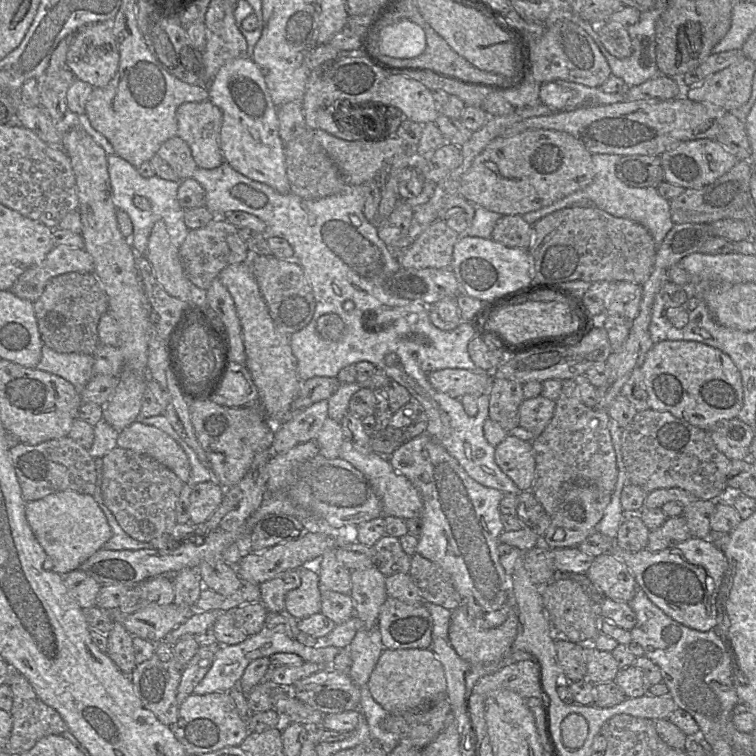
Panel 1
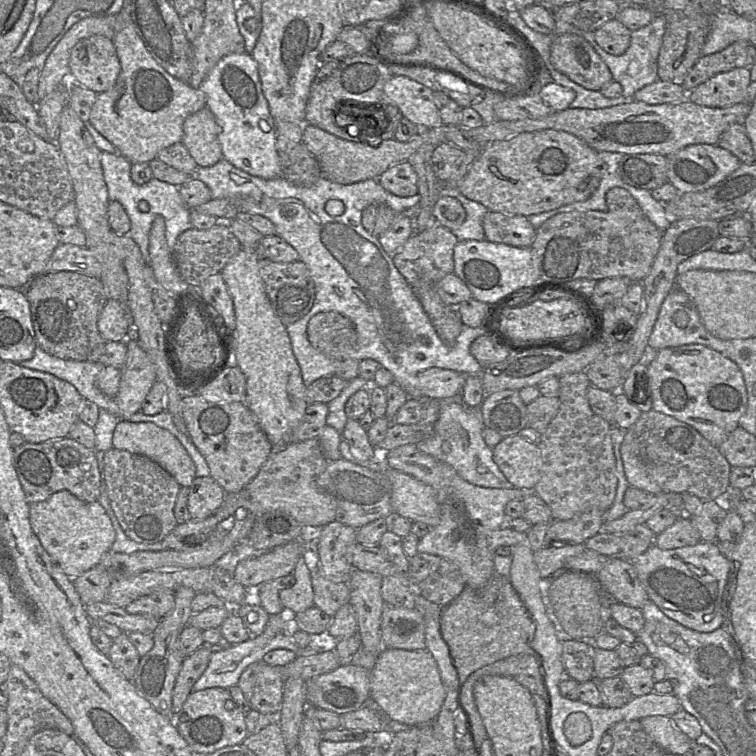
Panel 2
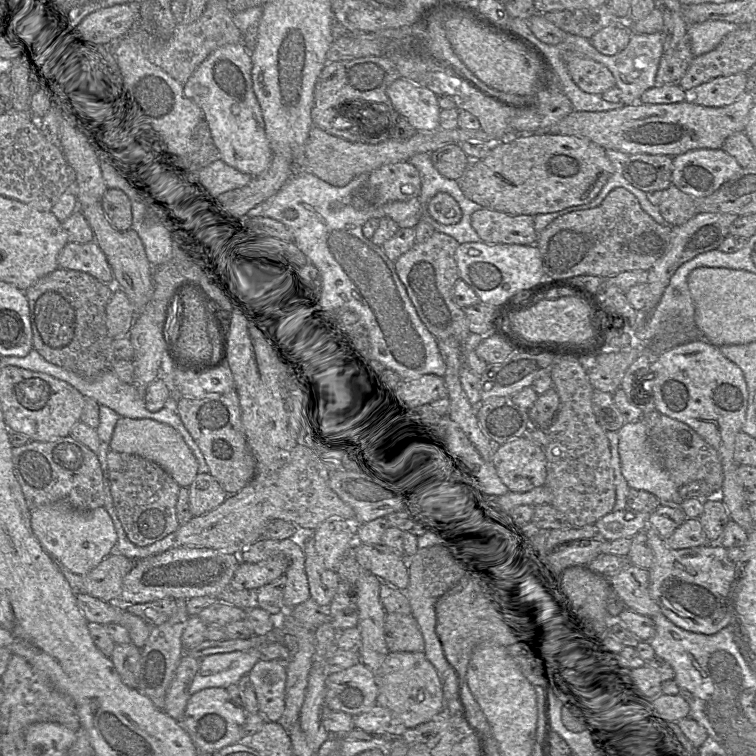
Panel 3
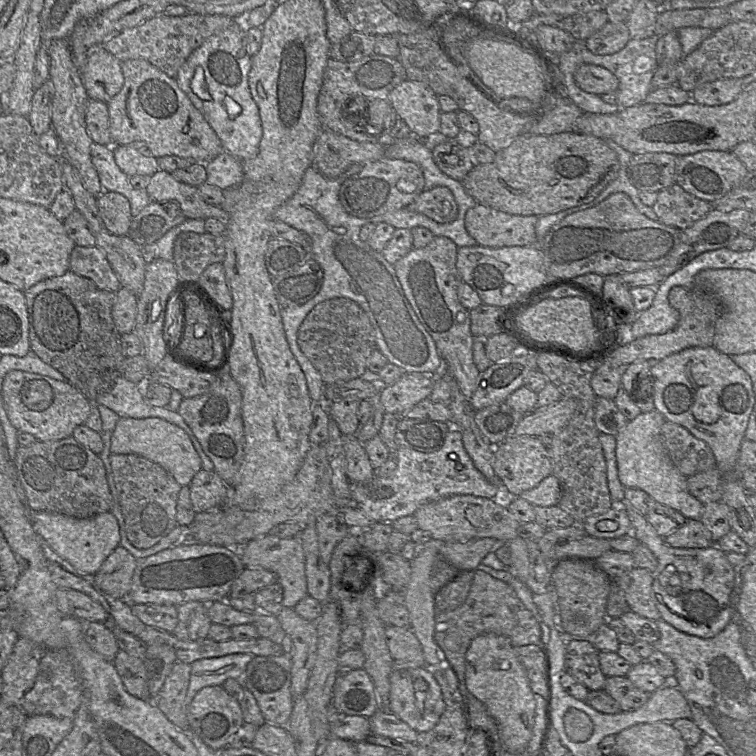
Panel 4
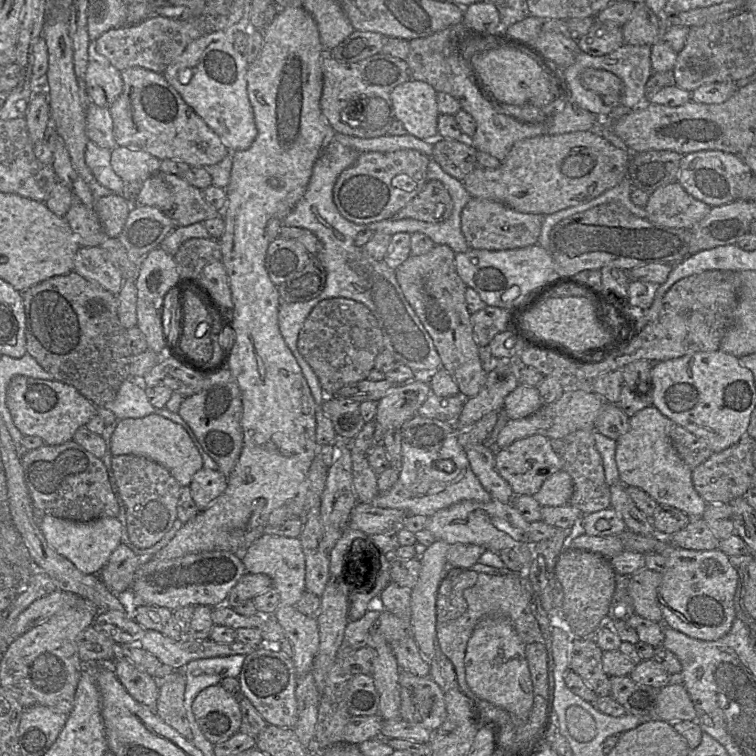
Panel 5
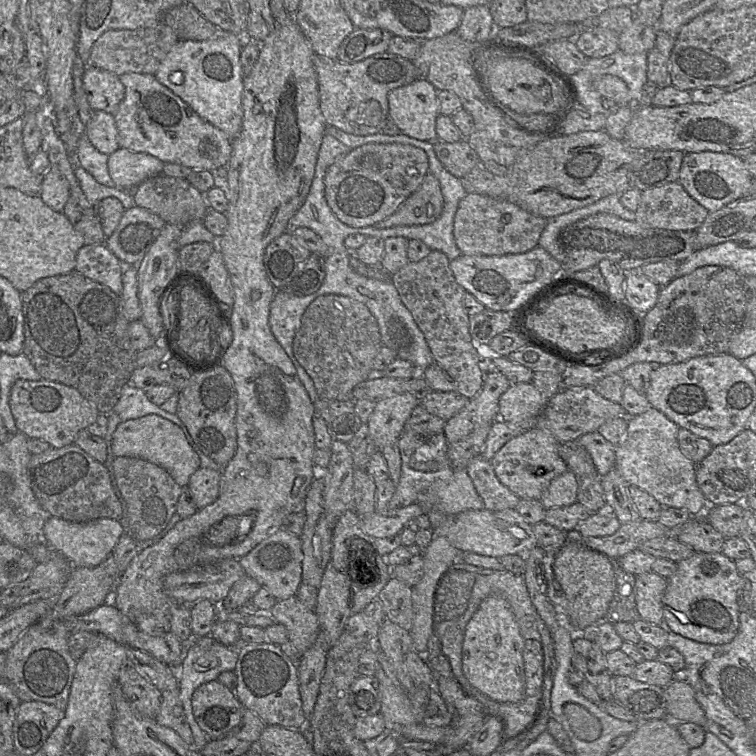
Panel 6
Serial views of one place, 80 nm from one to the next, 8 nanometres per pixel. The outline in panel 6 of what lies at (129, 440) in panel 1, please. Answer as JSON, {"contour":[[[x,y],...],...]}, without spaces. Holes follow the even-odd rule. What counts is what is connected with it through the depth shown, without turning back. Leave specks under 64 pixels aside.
{"contour":[[[155,414],[121,422],[113,434],[112,453],[115,457],[142,458],[161,466],[181,487],[188,485],[191,475],[200,467],[200,459],[183,431],[176,424]]]}

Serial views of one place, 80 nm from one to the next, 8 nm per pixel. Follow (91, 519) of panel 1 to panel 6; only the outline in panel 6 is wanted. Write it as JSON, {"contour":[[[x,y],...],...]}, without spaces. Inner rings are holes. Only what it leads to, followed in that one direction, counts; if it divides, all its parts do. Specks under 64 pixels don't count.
{"contour":[[[51,516],[43,527],[46,544],[68,559],[74,567],[95,567],[111,555],[124,533],[119,520],[98,518],[87,522],[72,522]]]}

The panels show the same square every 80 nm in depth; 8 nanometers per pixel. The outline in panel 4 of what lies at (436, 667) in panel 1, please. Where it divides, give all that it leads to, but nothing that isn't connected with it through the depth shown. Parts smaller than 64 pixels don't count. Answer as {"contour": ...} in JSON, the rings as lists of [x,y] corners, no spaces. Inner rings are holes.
{"contour":[[[394,660],[390,675],[390,712],[417,732],[427,732],[435,727],[445,708],[441,687],[431,668]]]}

